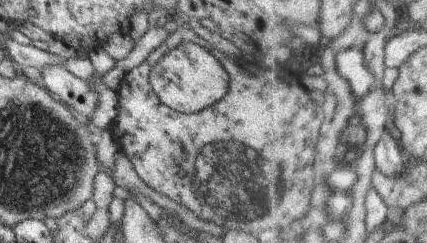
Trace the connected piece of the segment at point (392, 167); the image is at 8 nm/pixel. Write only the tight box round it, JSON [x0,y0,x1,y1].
[374,129,406,177]

